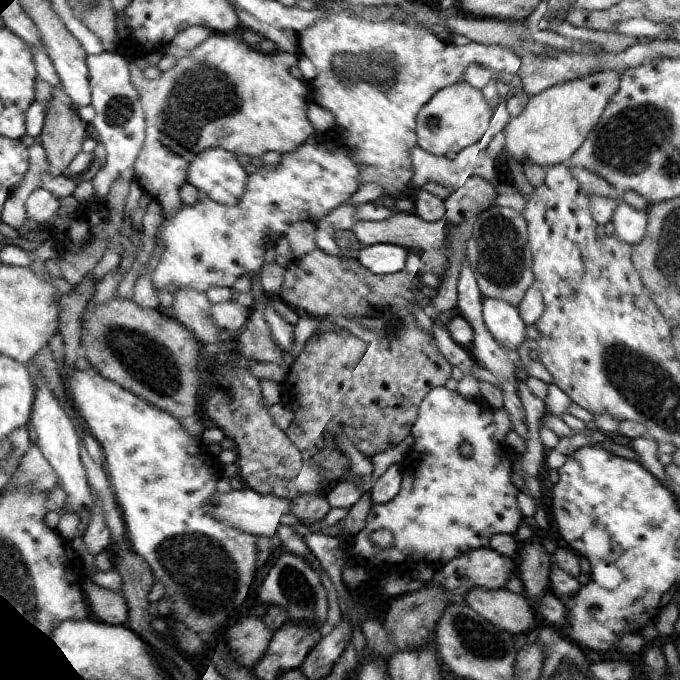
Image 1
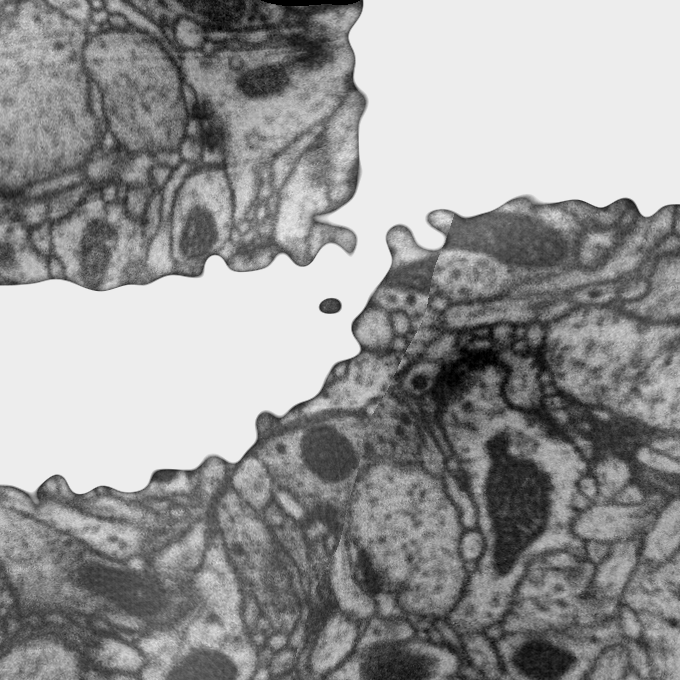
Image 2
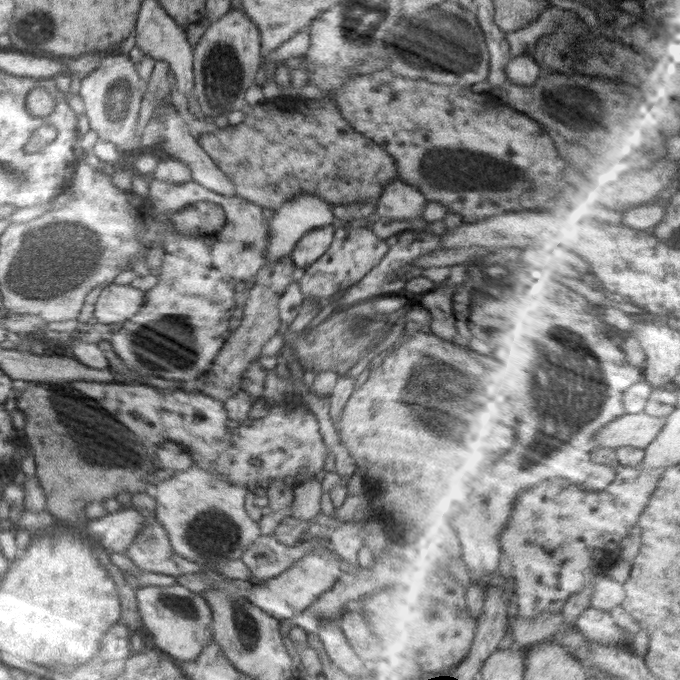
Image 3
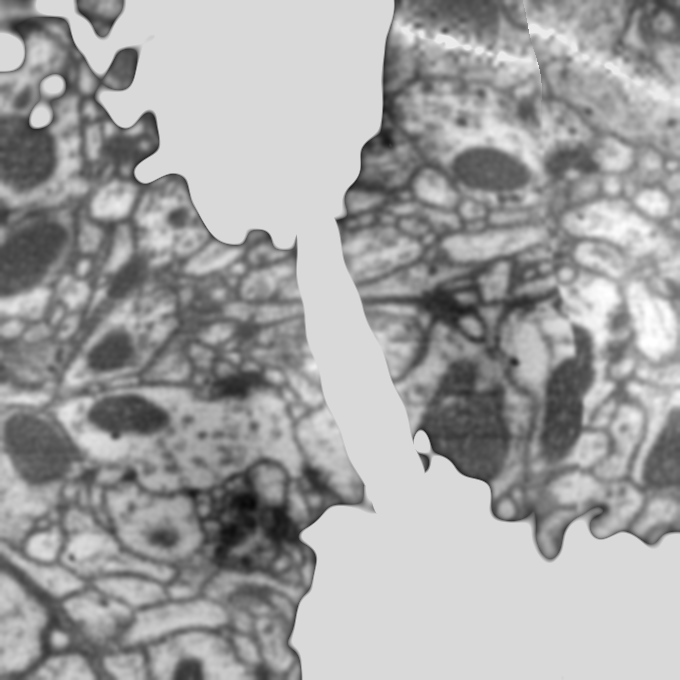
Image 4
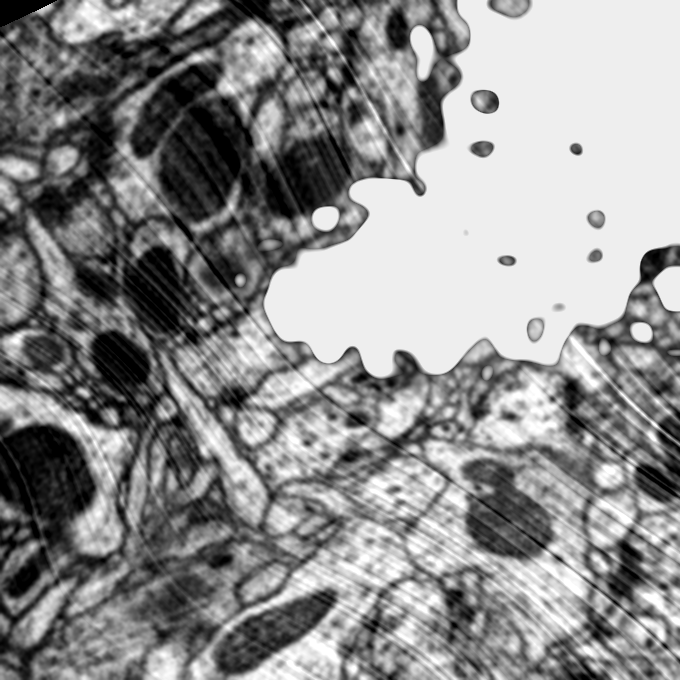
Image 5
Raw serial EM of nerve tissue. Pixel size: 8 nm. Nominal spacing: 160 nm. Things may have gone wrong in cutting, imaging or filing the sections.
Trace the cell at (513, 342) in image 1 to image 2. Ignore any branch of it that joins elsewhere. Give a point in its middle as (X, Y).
(374, 329)

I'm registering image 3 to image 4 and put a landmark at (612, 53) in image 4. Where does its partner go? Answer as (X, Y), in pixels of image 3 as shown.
(601, 86)

